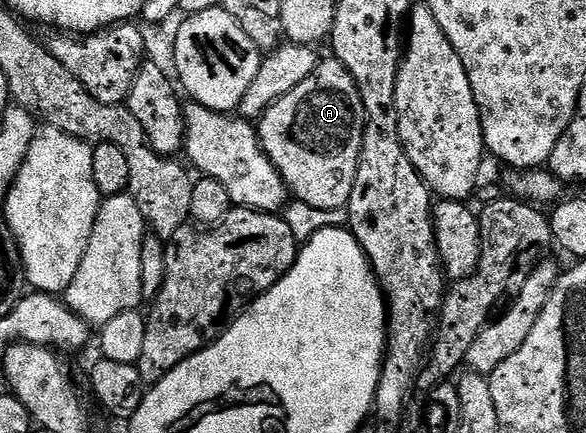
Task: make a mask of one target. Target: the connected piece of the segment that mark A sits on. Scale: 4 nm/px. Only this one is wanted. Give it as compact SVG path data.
M326 58L326 62L325 59L318 61L315 72L311 72L311 76L303 80L303 84L299 84L294 90L287 92L287 96L268 106L256 123L256 128L265 155L283 176L290 195L296 201L306 202L311 209L329 210L348 207L363 148L365 109L351 72L347 72L347 68L343 68L343 64L336 58Z

